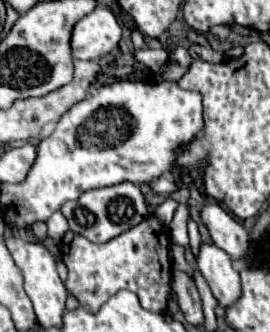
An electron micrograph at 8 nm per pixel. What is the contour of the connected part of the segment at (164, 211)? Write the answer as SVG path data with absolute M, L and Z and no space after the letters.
M167 198L167 200L163 200L163 202L155 208L155 216L167 226L167 224L171 224L171 220L173 220L173 216L175 216L177 206L179 206L179 204L177 204L173 198Z

